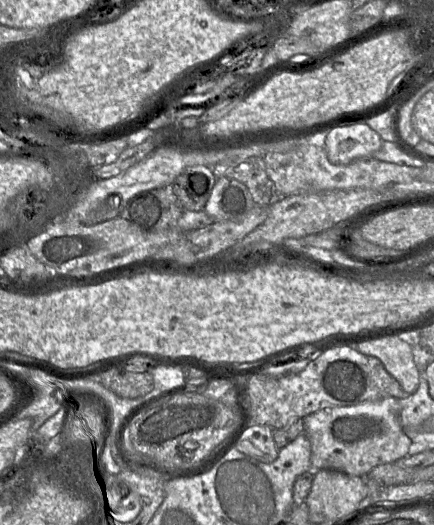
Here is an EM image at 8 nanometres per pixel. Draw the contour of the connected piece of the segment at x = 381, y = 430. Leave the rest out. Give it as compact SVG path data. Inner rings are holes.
M384 398L351 406L318 410L303 418L311 442L313 470L331 469L361 477L374 467L394 463L409 453L411 439L400 422L399 399Z

